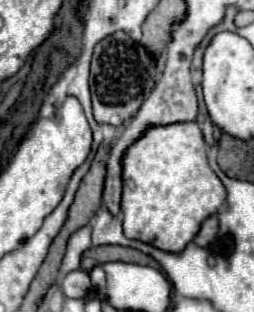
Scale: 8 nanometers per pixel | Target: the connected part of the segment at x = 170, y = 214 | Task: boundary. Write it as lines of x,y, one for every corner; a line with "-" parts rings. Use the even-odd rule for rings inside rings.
176,122
166,126
152,126
134,140
122,156
122,216
124,234
134,240
148,242
160,250
180,252
200,230
200,224
210,214
216,214
226,198
224,184
208,166
206,142
196,122

